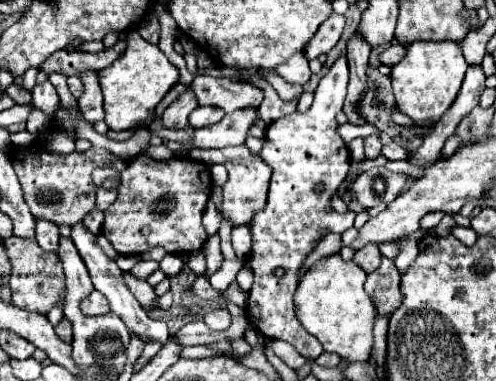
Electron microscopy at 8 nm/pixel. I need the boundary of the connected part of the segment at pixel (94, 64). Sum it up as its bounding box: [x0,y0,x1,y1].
[42,41,126,77]

